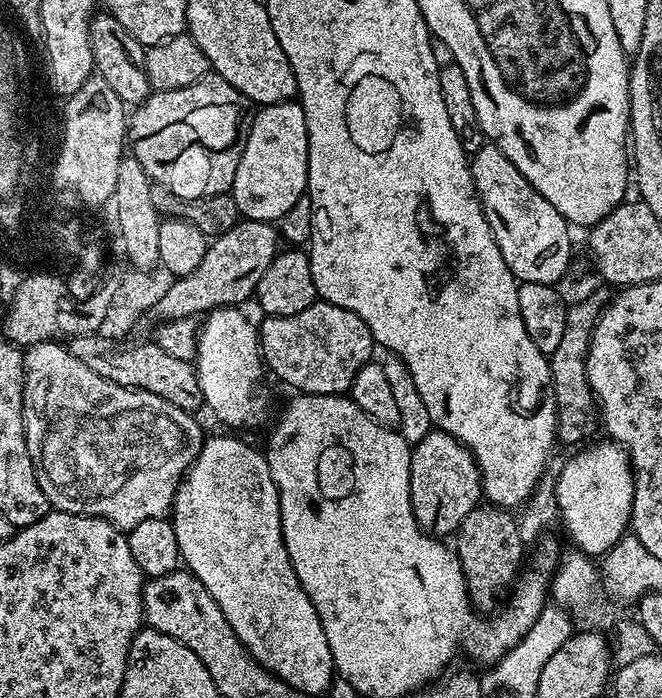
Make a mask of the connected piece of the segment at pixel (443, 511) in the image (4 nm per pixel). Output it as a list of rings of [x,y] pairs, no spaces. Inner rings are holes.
[[[433,430],[412,448],[410,462],[410,502],[421,528],[440,538],[448,538],[459,528],[462,518],[482,500],[482,473],[471,449],[449,432]]]

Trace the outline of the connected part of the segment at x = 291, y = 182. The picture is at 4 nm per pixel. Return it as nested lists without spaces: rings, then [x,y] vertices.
[[[282,100],[277,104],[265,104],[260,112],[251,117],[248,134],[244,137],[244,149],[238,162],[238,170],[234,174],[231,196],[238,206],[241,217],[245,220],[267,220],[278,222],[298,202],[298,198],[306,195],[308,190],[308,131],[302,106],[292,100]]]

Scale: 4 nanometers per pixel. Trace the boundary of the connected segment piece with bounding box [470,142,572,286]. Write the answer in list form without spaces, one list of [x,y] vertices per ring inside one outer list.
[[[481,143],[480,149],[471,153],[470,167],[476,196],[494,234],[494,242],[498,242],[498,250],[502,250],[502,258],[506,258],[506,266],[510,266],[517,281],[559,285],[572,256],[568,221],[542,198],[542,194],[538,194],[538,190],[534,190],[530,182],[526,182],[522,170],[518,170],[495,144]]]

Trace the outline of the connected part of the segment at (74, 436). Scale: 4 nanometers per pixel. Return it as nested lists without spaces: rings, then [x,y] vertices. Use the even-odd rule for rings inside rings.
[[[63,343],[33,344],[27,349],[25,357],[27,387],[29,389],[44,388],[44,420],[48,423],[48,433],[40,444],[40,452],[38,448],[38,475],[49,505],[58,512],[97,516],[125,534],[131,532],[134,526],[138,526],[138,522],[146,522],[150,518],[167,517],[172,511],[172,504],[176,501],[176,492],[180,488],[180,483],[185,480],[192,469],[192,464],[199,458],[200,451],[204,448],[206,432],[200,429],[199,422],[192,417],[195,415],[189,409],[174,406],[166,402],[166,398],[158,398],[158,394],[143,392],[140,388],[118,386],[102,378],[81,357],[73,354],[69,349],[68,353],[60,344]]]

